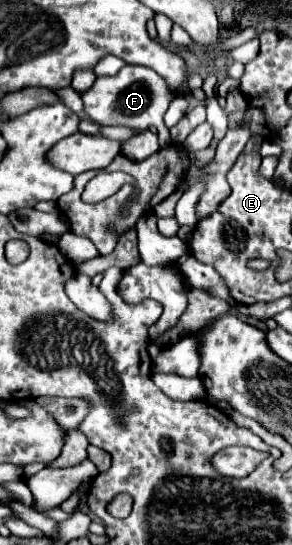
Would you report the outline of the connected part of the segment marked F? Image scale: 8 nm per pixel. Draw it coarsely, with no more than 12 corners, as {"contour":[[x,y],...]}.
{"contour":[[127,64],[81,94],[101,126],[155,126],[175,94],[157,72]]}

